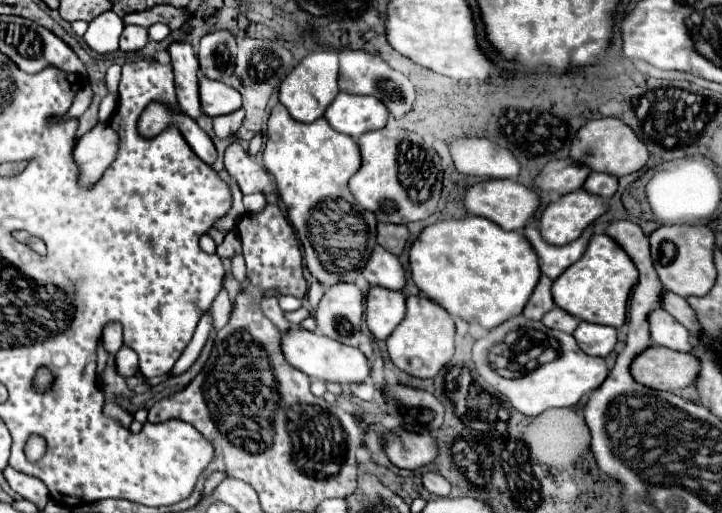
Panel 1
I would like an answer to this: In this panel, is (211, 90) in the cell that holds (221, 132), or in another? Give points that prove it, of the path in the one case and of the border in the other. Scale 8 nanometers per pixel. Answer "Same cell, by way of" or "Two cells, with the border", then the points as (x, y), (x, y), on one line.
Two cells, with the border (214, 118), (220, 116), (227, 116), (229, 113), (234, 113), (235, 111), (238, 111), (242, 108)

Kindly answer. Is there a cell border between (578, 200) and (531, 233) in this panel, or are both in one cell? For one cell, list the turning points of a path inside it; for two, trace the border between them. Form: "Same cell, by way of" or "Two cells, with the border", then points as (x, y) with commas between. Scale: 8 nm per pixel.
Two cells, with the border (536, 225), (547, 243), (558, 246), (572, 243), (593, 225)

